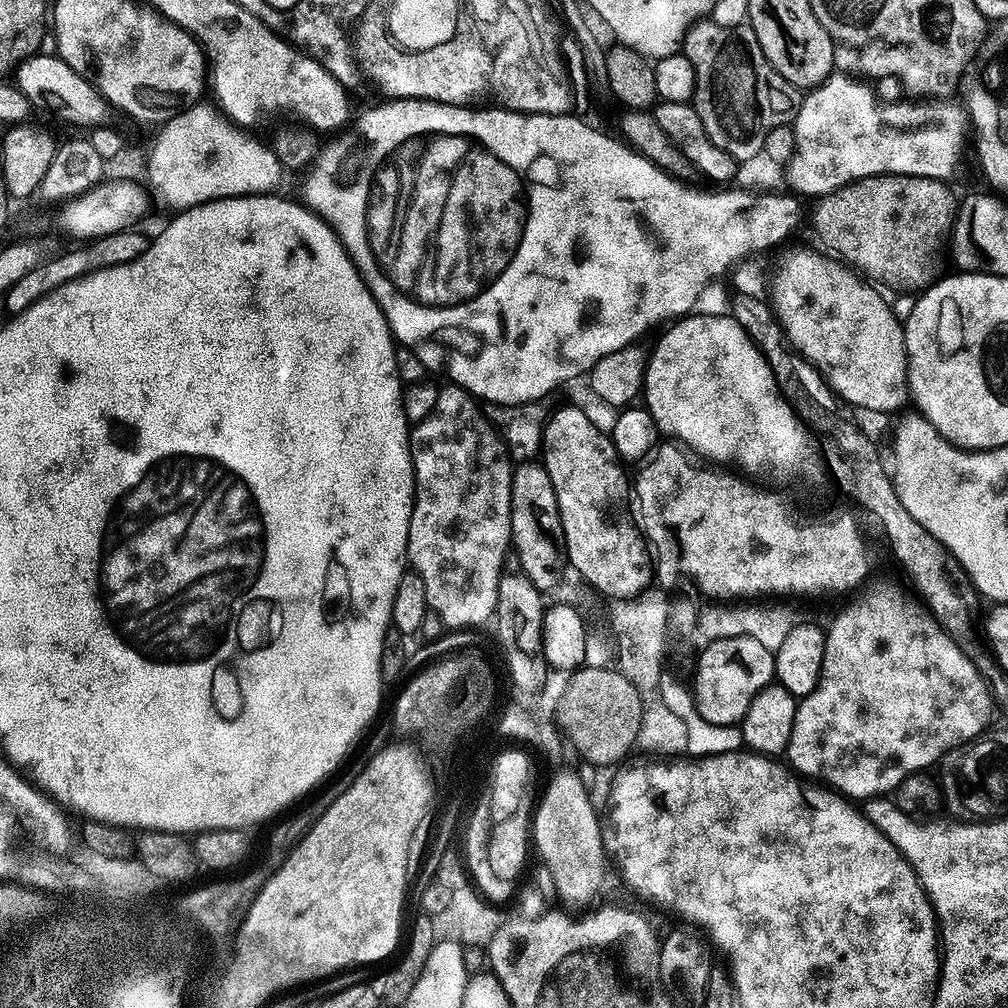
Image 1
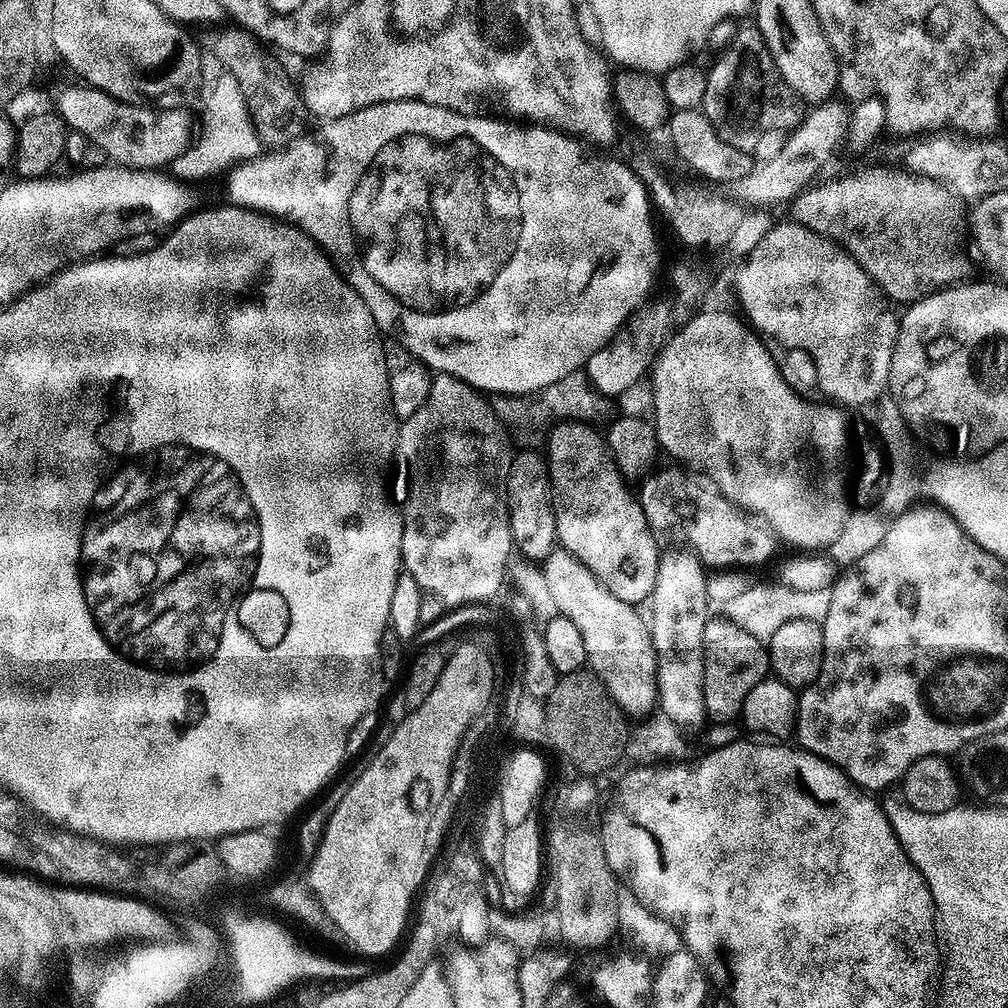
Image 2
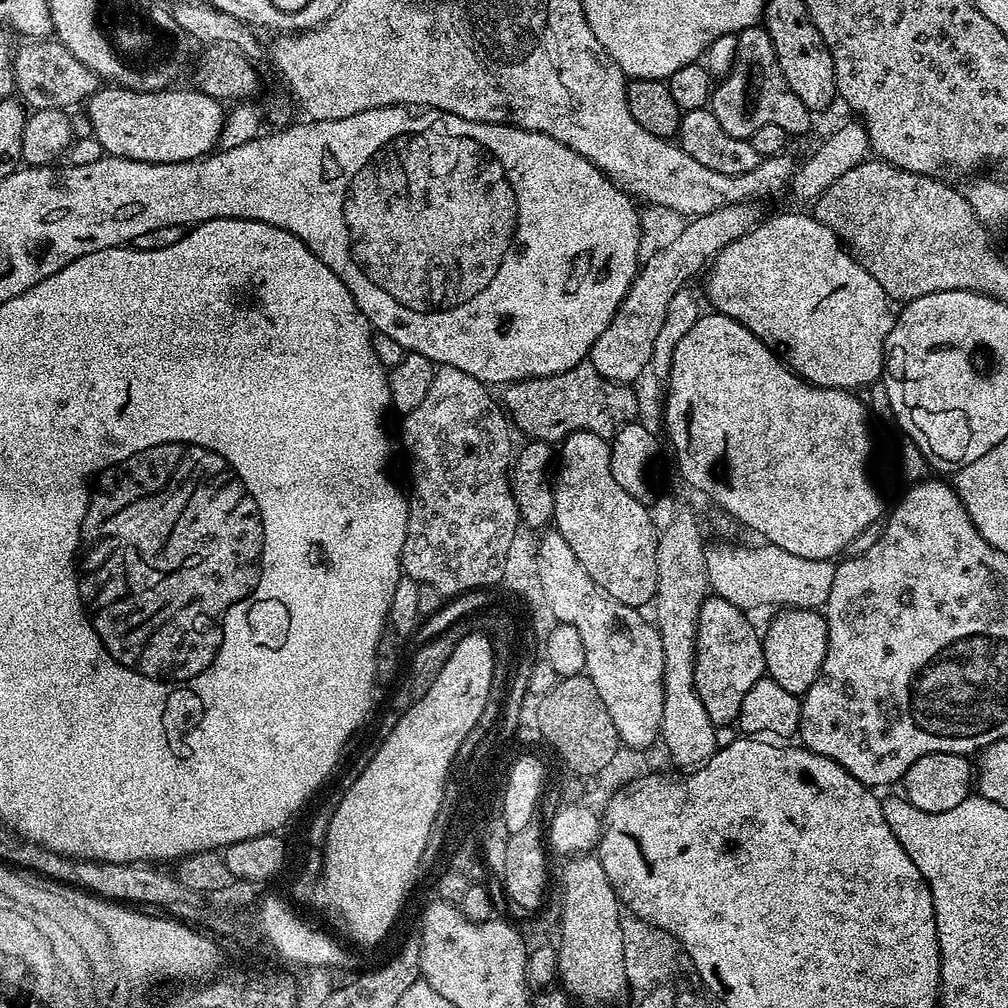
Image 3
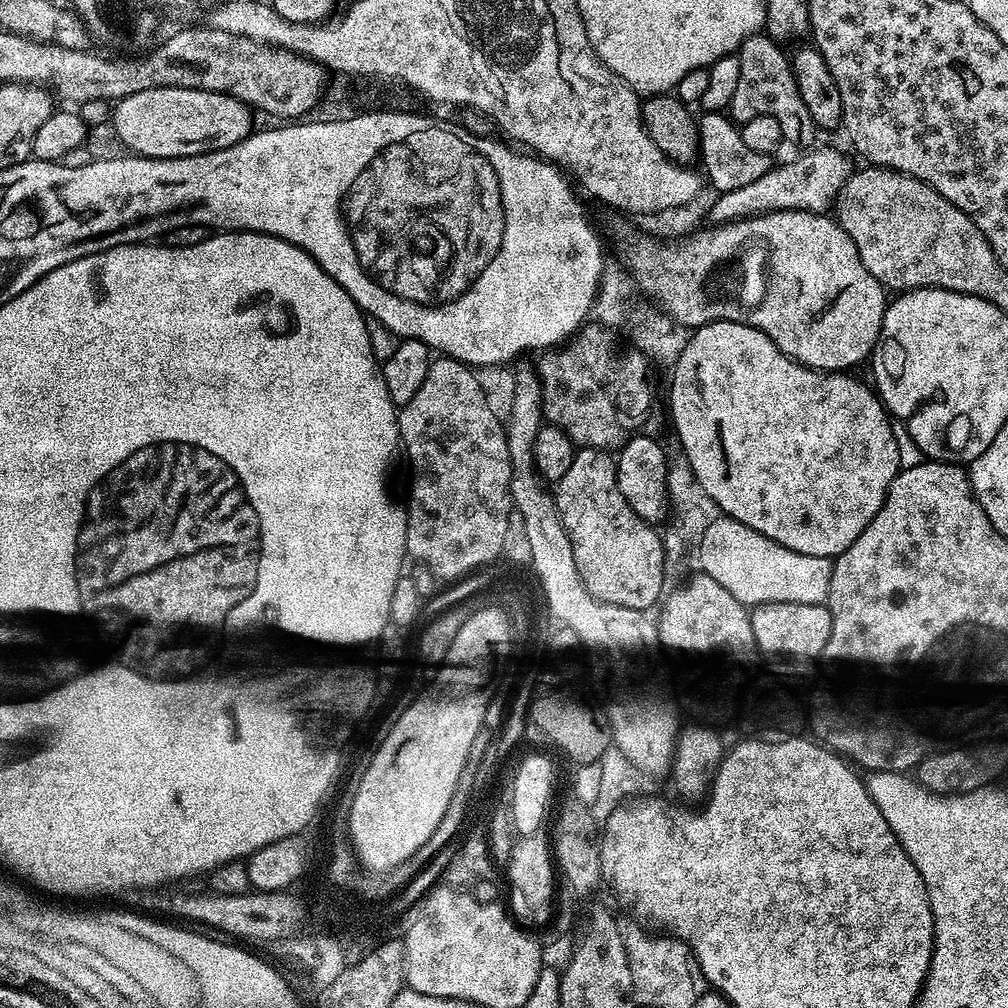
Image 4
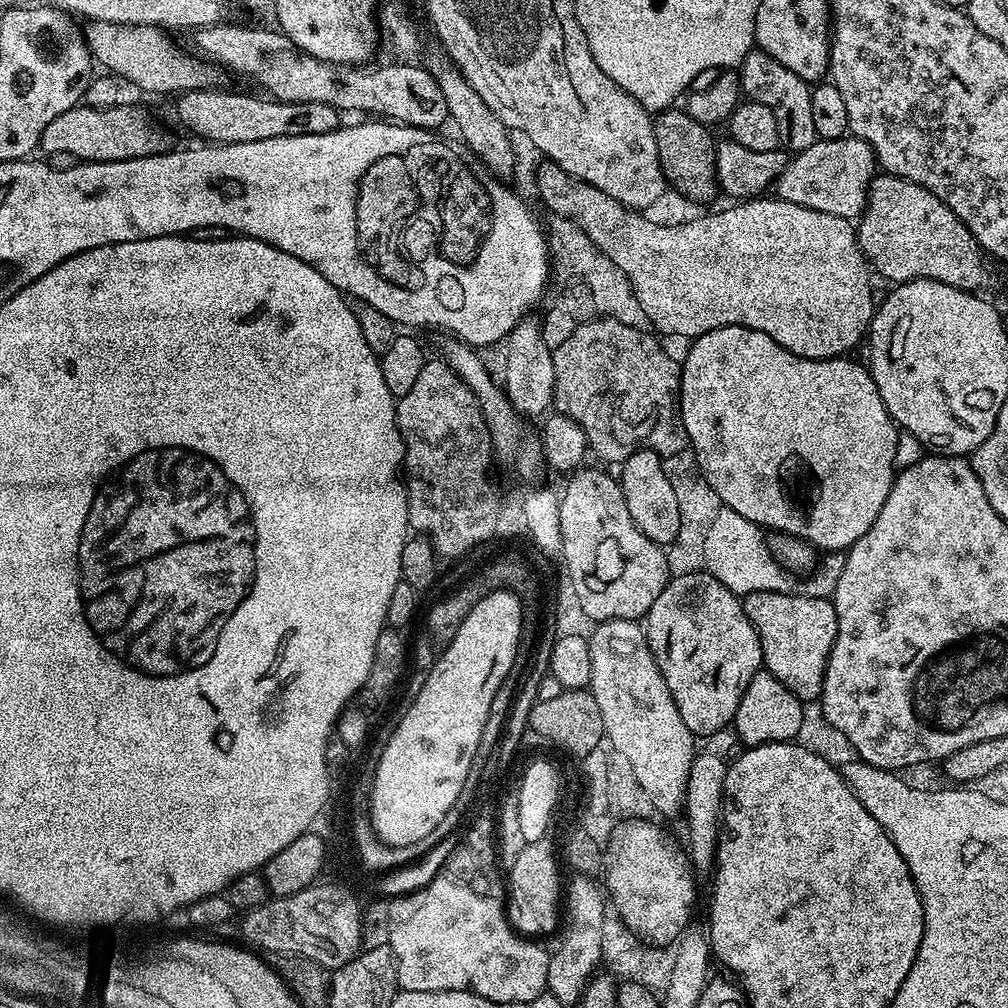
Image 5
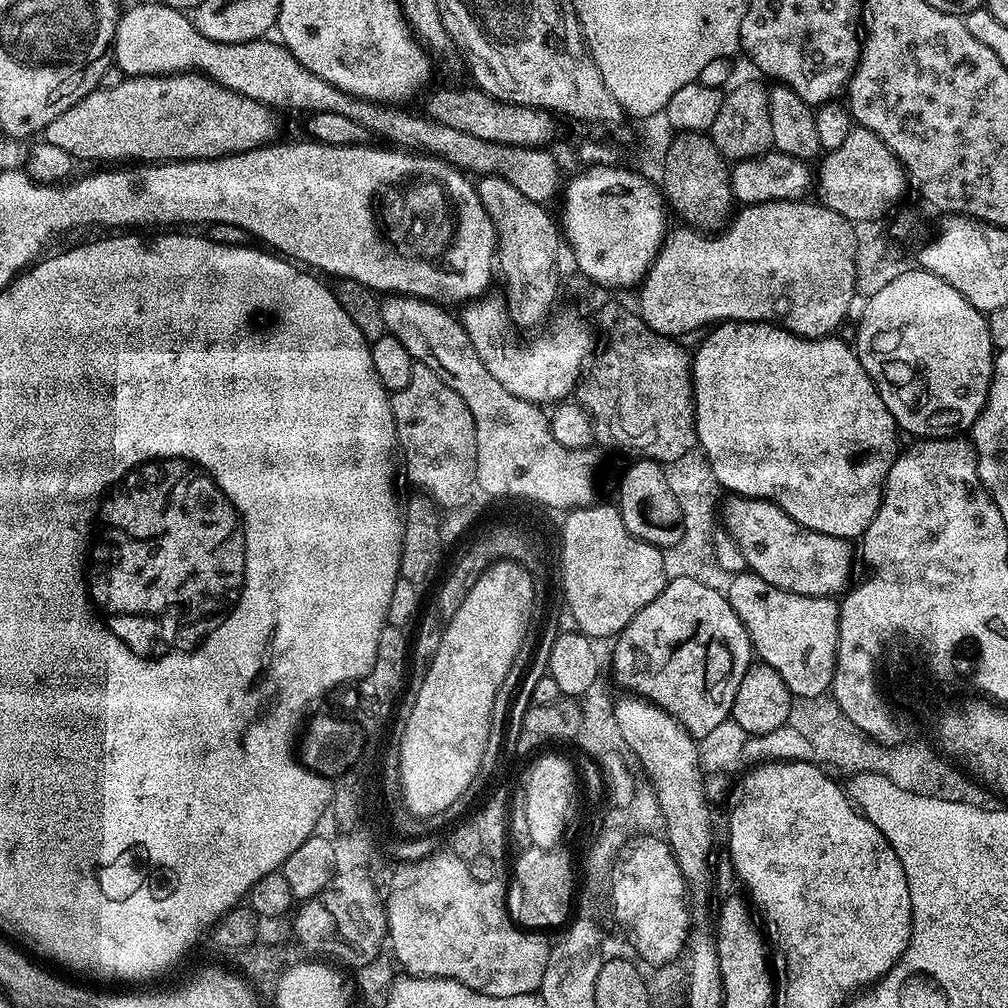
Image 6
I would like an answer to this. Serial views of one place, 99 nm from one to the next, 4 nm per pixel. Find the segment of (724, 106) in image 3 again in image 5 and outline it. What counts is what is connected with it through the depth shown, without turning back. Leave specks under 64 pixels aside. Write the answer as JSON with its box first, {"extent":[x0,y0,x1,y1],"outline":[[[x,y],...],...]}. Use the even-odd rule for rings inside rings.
{"extent":[738,50,817,154],"outline":[[[753,50],[746,54],[744,63],[738,69],[740,91],[747,99],[766,106],[778,122],[781,145],[795,154],[814,146],[817,134],[814,130],[814,109],[810,107],[812,88],[809,81],[798,78],[794,70],[786,70],[782,62],[770,58],[770,54]]]}

